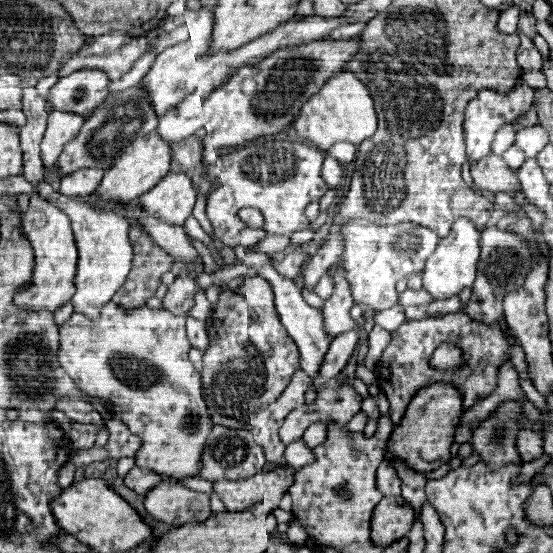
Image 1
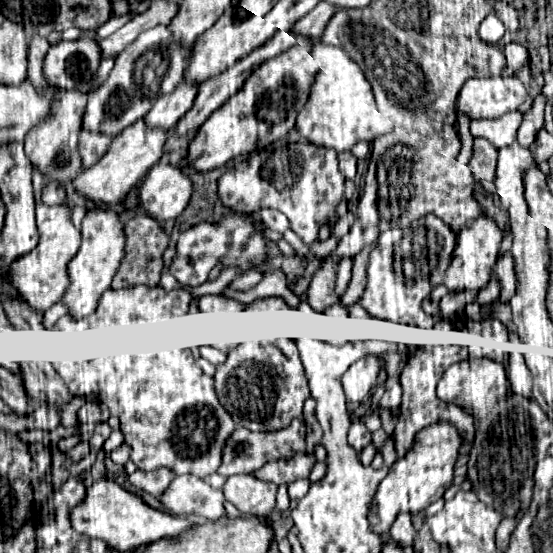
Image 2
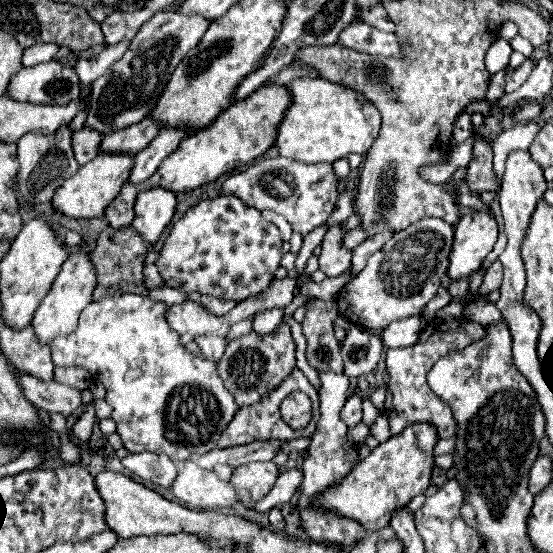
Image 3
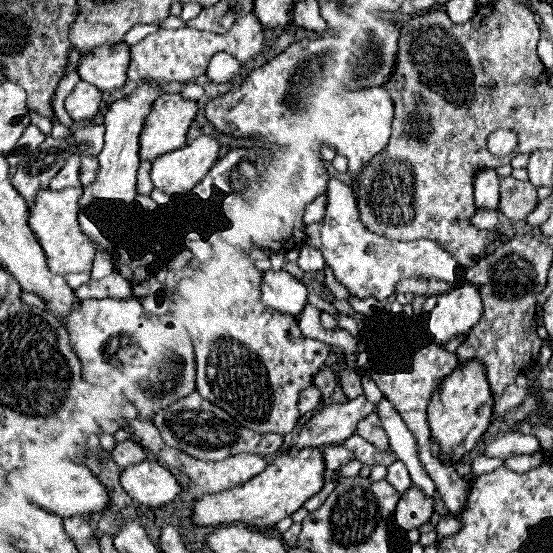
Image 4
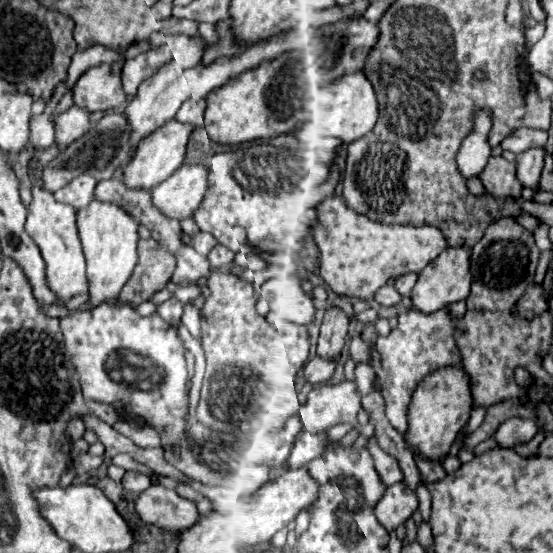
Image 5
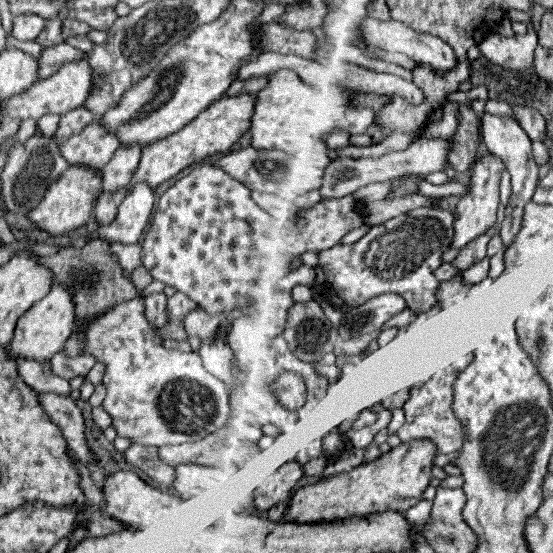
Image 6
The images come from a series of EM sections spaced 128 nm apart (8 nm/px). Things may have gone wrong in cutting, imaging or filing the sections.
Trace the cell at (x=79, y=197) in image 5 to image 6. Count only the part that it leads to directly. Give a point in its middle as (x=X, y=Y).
(x=75, y=121)

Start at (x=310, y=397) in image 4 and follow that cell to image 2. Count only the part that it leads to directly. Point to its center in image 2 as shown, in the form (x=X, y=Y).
(x=361, y=377)

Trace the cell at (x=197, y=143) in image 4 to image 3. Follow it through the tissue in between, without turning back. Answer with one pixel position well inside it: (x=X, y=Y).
(x=154, y=210)

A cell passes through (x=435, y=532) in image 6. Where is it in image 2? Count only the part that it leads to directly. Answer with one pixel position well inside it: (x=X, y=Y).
(x=467, y=525)

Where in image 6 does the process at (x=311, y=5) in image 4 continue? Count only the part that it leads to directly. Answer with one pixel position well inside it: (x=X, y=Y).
(x=391, y=36)

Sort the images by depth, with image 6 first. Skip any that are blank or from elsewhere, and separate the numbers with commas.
6, 3, 2, 1, 5, 4

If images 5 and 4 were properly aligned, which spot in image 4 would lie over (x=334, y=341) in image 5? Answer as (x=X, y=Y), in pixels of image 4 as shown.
(x=342, y=354)

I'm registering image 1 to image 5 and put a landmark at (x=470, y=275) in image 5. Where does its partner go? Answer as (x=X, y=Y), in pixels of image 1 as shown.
(x=472, y=280)

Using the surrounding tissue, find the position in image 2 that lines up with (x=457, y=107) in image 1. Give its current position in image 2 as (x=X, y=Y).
(x=451, y=100)

